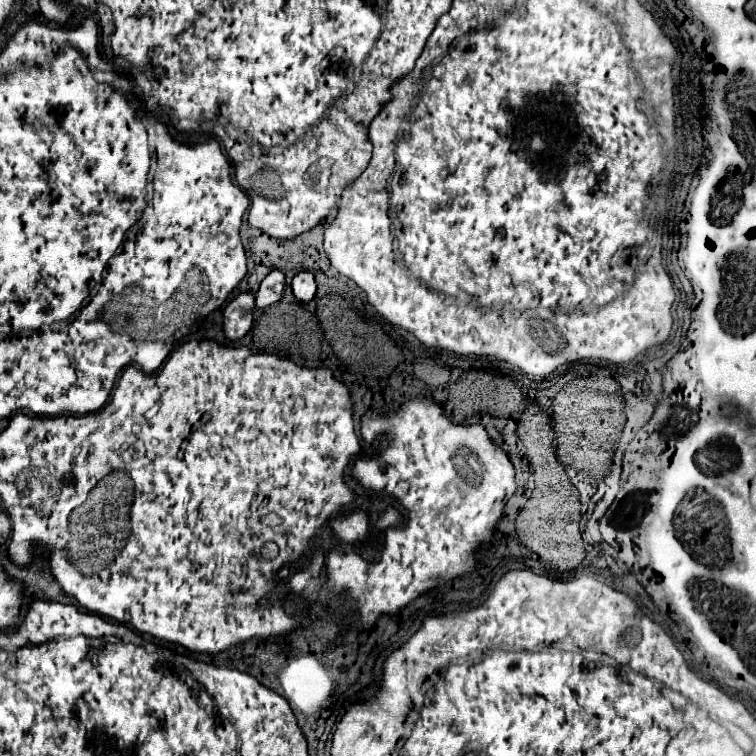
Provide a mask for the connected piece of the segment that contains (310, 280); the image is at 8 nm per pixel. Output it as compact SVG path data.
M298 273L292 279L292 291L300 301L312 301L316 295L316 281L310 273Z

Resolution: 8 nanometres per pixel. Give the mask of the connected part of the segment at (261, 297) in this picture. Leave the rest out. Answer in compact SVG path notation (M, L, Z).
M276 269L270 271L268 277L260 283L260 287L258 287L258 291L256 291L256 301L254 301L254 305L256 305L258 309L270 307L272 303L280 301L282 293L284 293L284 287L286 287L284 275L282 275L280 271L276 271Z

